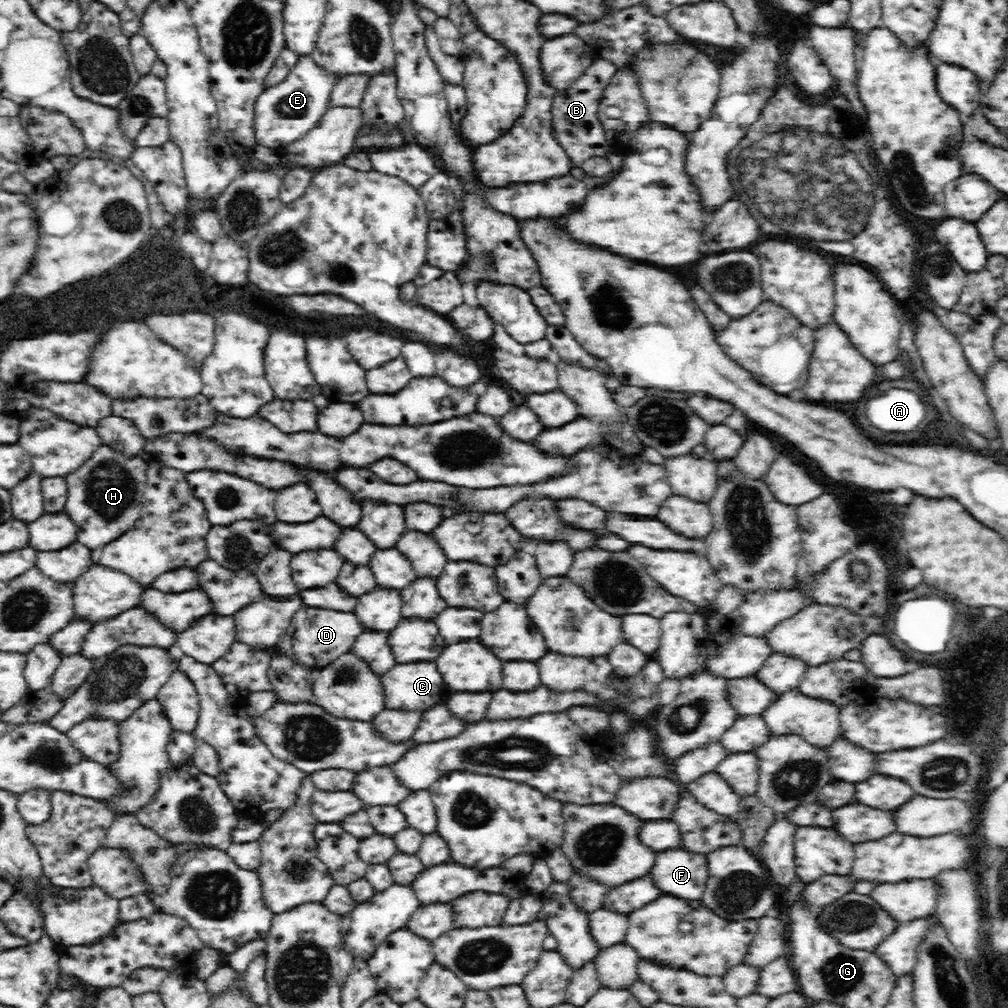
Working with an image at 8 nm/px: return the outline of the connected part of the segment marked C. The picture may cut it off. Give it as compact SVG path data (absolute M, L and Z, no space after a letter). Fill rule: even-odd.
M435 661L396 663L388 672L382 674L384 679L386 709L428 711L437 705L447 705L454 694L438 670Z

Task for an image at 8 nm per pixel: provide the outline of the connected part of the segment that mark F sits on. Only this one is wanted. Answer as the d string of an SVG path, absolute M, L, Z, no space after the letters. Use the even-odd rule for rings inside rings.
M682 850L658 852L652 878L664 895L701 900L704 884L709 880L710 864L704 854Z

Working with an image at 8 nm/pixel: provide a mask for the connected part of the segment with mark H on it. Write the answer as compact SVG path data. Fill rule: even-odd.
M100 446L79 468L65 476L68 496L65 513L77 526L77 541L92 550L116 540L141 517L149 463L140 455L126 455L112 446Z

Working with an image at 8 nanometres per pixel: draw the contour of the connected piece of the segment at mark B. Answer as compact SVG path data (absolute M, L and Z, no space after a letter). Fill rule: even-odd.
M596 60L592 66L568 90L558 91L552 103L552 135L562 146L574 167L579 167L592 157L606 157L619 146L610 140L610 136L602 128L598 116L599 101L603 97L606 86L620 70L608 60Z

